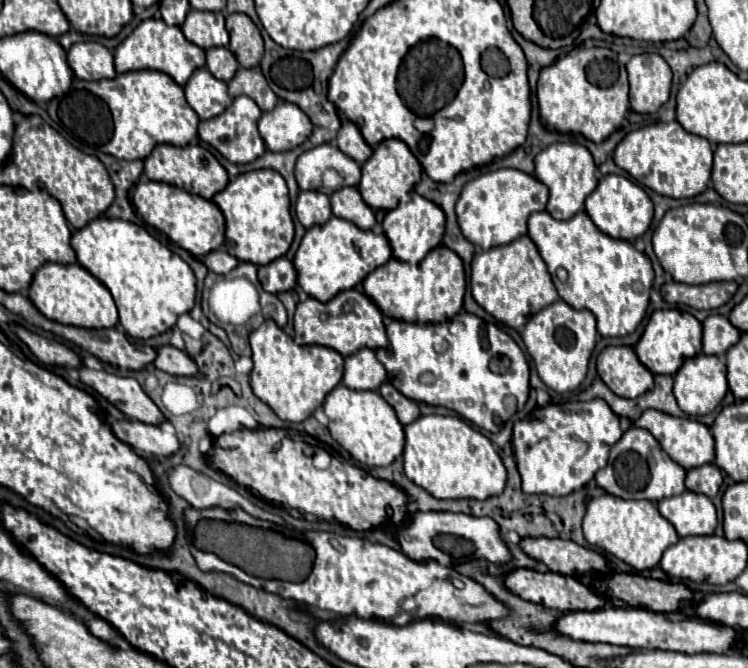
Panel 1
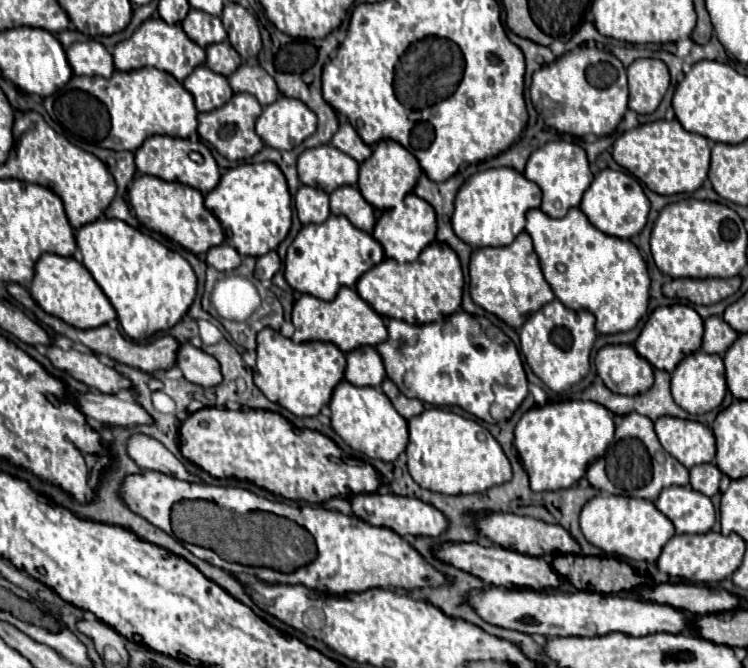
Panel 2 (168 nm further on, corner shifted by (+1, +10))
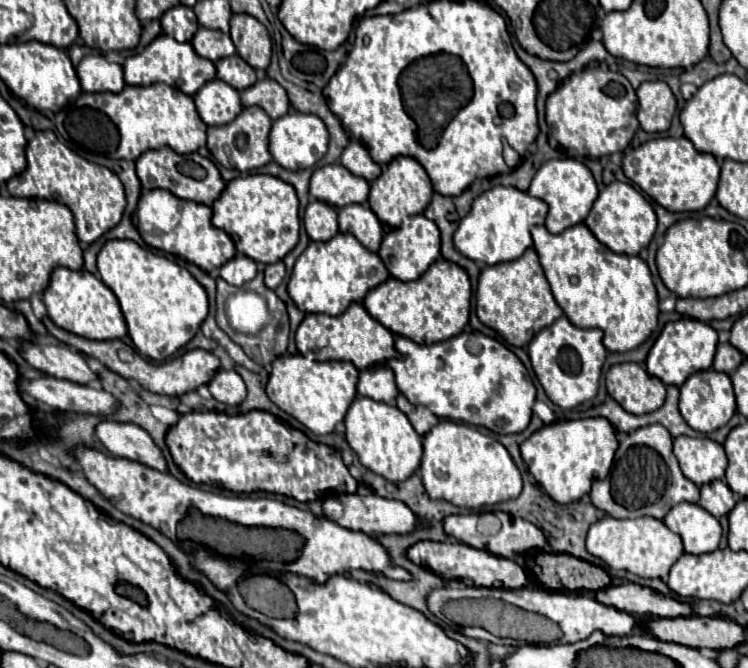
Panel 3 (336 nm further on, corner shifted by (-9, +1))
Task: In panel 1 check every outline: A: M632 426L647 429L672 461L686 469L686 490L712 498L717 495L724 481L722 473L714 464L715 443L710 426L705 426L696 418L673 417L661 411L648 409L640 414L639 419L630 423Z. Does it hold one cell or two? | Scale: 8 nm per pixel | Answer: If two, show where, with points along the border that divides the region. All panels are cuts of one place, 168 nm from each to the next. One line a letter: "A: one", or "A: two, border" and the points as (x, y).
A: two, border (713, 462), (711, 461), (686, 470)

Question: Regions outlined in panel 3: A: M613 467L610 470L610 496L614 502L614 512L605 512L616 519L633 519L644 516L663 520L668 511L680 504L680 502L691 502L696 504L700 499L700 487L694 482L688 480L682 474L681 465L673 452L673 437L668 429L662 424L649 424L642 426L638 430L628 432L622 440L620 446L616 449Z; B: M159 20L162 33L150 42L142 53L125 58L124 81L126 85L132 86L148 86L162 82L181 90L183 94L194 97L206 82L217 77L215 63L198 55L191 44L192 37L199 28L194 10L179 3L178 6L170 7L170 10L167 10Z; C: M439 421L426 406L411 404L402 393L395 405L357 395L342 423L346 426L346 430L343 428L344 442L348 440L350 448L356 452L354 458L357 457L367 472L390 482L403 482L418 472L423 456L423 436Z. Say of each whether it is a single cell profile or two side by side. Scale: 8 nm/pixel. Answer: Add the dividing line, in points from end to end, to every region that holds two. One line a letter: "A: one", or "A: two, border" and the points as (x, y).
A: one
B: two, border (162, 33), (167, 33), (177, 41), (187, 41), (190, 43)
C: two, border (394, 405), (405, 415), (413, 429), (422, 437)

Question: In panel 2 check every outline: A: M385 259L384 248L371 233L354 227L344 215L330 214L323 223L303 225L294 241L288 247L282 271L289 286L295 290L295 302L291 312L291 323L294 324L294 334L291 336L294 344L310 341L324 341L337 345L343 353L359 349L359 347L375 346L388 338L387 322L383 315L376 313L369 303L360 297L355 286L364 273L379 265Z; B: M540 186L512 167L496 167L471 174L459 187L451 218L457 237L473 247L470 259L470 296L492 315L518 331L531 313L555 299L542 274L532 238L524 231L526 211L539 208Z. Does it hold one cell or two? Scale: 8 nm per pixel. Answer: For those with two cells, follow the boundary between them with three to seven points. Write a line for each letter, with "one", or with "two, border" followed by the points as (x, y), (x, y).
A: two, border (354, 288), (344, 286), (330, 300), (324, 300), (308, 292), (296, 293)
B: two, border (523, 231), (508, 244), (473, 248)

